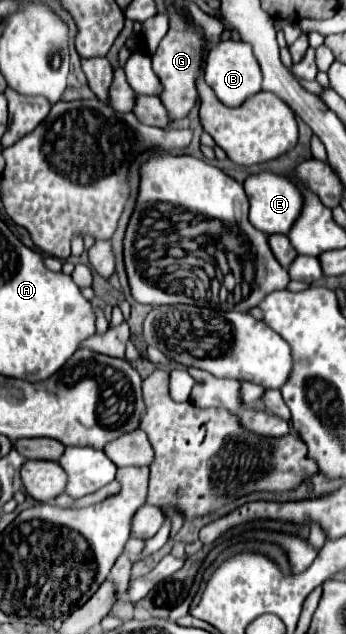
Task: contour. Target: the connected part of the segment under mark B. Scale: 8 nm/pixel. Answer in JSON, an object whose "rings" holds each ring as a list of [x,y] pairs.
{"rings":[[[228,40],[228,42],[220,42],[218,46],[214,46],[206,58],[204,80],[216,92],[218,100],[224,102],[226,106],[238,106],[248,96],[262,90],[262,72],[260,72],[256,56],[252,54],[252,46],[246,42]]]}

